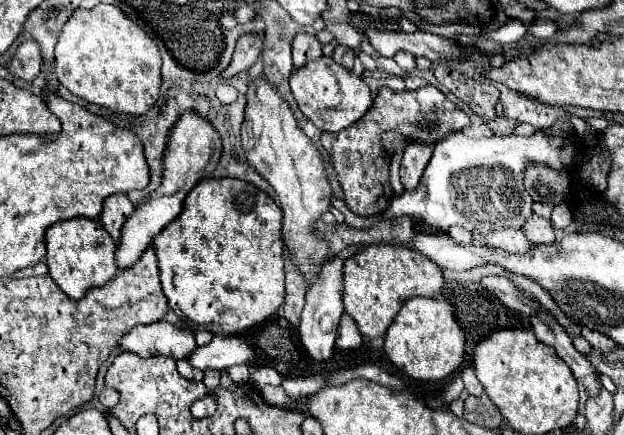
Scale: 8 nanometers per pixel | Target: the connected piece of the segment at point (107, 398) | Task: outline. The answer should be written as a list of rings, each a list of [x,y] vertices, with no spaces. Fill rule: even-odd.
[[[103,389],[103,393],[99,395],[99,401],[101,401],[101,405],[103,407],[107,407],[107,409],[111,409],[111,407],[115,407],[117,403],[119,403],[119,393],[115,393],[115,389]]]

